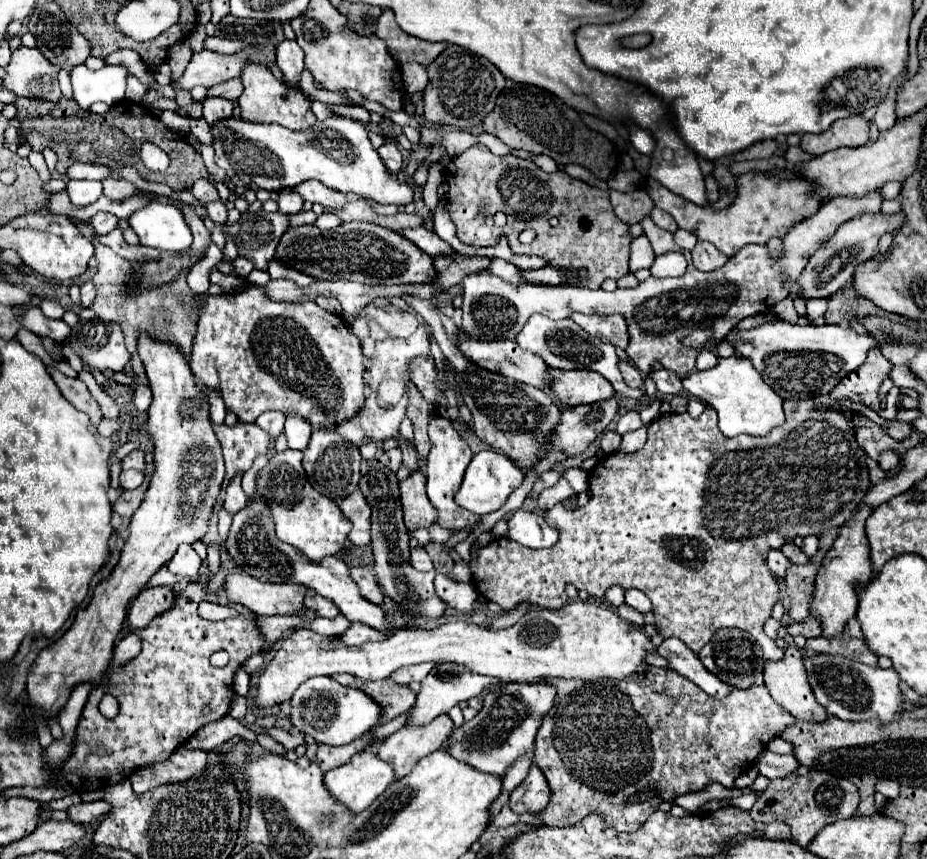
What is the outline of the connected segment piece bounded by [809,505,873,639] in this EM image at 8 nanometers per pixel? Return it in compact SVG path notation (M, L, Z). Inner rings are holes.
M863 505L843 527L839 537L835 539L833 547L827 551L821 571L815 577L815 591L813 599L809 601L811 617L817 617L821 621L821 637L835 637L841 635L847 627L847 621L855 617L857 611L857 595L855 595L855 583L867 583L873 577L871 569L871 549L865 535L865 521L871 515L871 509Z

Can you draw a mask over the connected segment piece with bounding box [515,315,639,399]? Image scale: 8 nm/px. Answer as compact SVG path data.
M531 315L515 341L519 343L521 349L527 349L527 351L539 355L549 367L555 367L555 369L591 369L591 371L601 373L613 385L617 395L631 397L631 399L639 397L637 389L631 389L619 373L619 367L617 367L619 357L615 353L615 347L611 343L603 343L601 339L589 335L585 329L577 327L577 323L573 319L553 321L553 319L543 317L543 315Z

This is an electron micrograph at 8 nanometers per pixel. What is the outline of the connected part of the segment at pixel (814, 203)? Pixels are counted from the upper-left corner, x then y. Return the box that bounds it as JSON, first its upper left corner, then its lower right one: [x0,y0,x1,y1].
[645,173,821,257]

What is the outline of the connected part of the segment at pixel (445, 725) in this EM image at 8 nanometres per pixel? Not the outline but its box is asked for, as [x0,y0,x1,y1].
[377,715,453,779]

